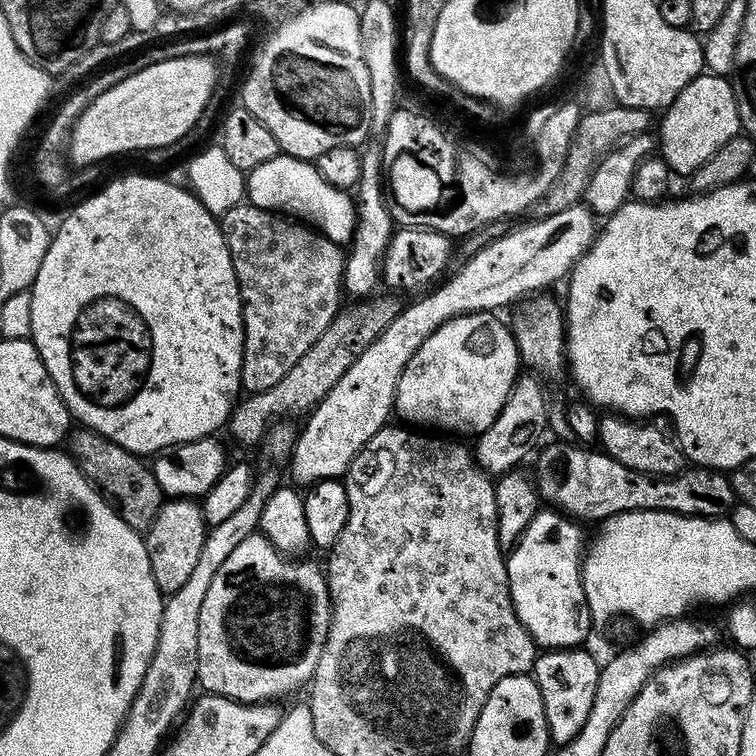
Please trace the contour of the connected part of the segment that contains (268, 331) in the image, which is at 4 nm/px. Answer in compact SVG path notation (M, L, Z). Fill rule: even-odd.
M247 202L226 210L218 219L234 262L242 302L244 353L240 386L248 394L270 390L322 338L322 330L340 311L340 296L345 295L346 252L315 228Z

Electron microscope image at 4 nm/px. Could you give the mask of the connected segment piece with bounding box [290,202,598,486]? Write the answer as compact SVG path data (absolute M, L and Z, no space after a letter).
M574 203L558 214L540 216L533 224L524 224L513 232L512 229L505 231L503 236L491 240L485 248L479 248L473 256L467 257L463 261L465 264L445 284L437 283L428 290L433 292L425 291L417 295L413 304L405 303L398 318L394 318L394 322L390 322L390 326L386 326L386 330L378 334L373 344L362 350L360 357L352 363L350 370L346 370L346 374L342 374L342 378L338 378L324 401L307 413L305 420L308 421L305 422L304 429L299 429L290 453L292 476L297 480L295 483L311 486L320 480L343 477L358 450L362 450L362 446L366 446L366 442L370 442L370 438L374 438L374 434L378 434L378 430L382 430L389 423L388 415L391 417L396 407L396 391L402 378L402 370L406 370L418 346L422 346L422 342L426 342L426 338L430 338L430 334L434 334L438 326L455 316L465 316L467 312L491 312L504 307L507 309L529 294L547 289L550 286L547 284L560 279L563 281L571 273L576 261L588 251L597 231L597 217L589 212L583 203Z

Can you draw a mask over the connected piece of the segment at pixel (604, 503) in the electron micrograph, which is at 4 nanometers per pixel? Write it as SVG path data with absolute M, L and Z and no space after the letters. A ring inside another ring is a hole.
M545 443L539 449L540 457L539 452L535 457L536 491L541 501L549 500L553 509L577 522L603 522L623 512L677 512L683 516L724 518L737 503L731 479L720 470L688 466L677 476L651 476L629 470L603 450L575 443L551 443Z

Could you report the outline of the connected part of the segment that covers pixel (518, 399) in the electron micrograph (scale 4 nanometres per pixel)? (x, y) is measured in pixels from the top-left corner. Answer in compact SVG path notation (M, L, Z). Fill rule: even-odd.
M531 374L521 375L517 379L516 387L506 398L506 406L502 406L498 418L494 418L492 425L485 432L481 432L475 437L476 466L483 472L499 478L505 472L519 469L521 467L520 463L528 455L530 455L529 457L533 455L534 449L541 443L540 435L545 435L548 426L546 398L544 397L545 389L545 386L540 384Z

